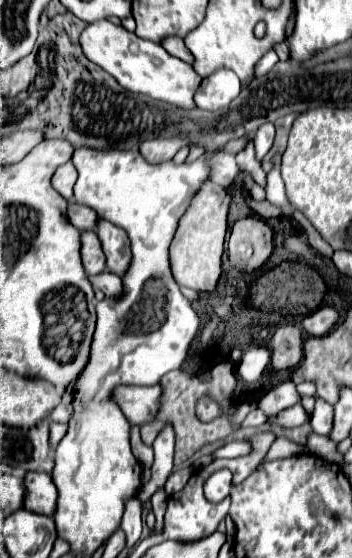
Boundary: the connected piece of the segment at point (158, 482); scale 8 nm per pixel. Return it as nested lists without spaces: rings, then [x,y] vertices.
[[[164,428],[160,432],[160,436],[154,442],[154,464],[152,464],[152,478],[140,488],[138,498],[142,502],[150,500],[152,494],[156,494],[158,490],[164,488],[174,464],[172,464],[172,456],[174,456],[174,432],[172,428]]]

